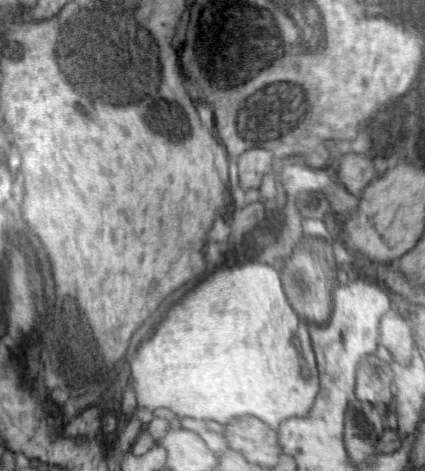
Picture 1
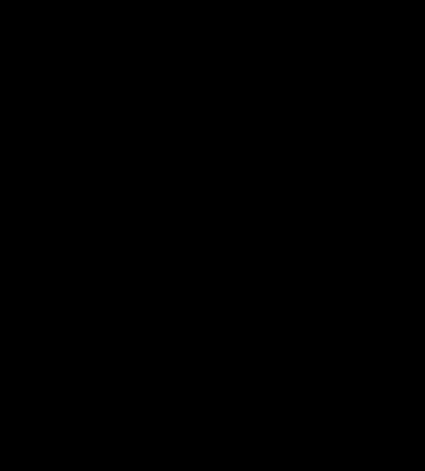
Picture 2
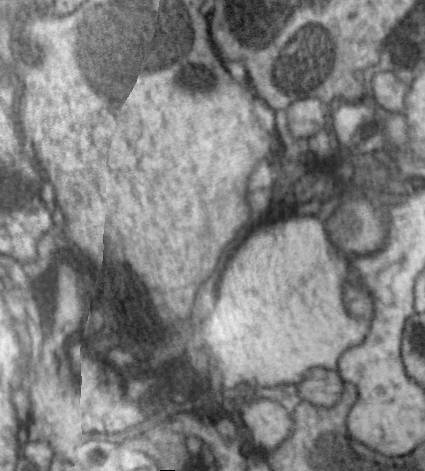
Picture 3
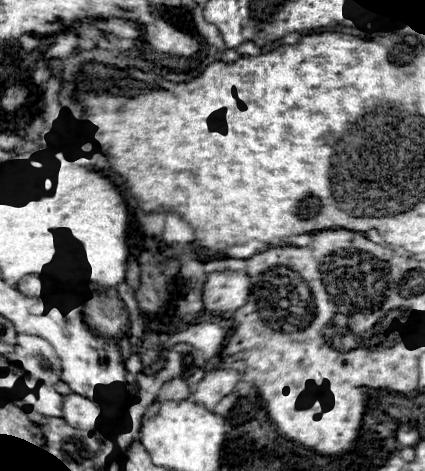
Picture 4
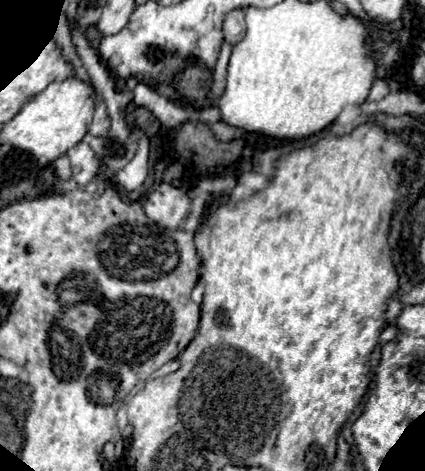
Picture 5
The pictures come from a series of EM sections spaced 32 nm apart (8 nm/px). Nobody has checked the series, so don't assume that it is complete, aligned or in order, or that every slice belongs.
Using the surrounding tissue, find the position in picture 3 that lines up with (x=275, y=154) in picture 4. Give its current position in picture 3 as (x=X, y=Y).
(x=147, y=116)

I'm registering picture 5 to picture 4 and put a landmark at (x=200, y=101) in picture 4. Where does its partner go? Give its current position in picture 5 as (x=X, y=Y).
(x=366, y=252)

